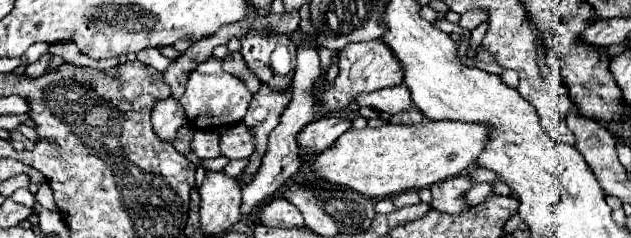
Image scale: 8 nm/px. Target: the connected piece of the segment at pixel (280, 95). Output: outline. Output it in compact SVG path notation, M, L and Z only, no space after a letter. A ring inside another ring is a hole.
M261 84L261 90L253 96L247 114L243 118L243 124L251 128L255 136L255 152L249 156L249 166L245 172L257 172L261 158L267 152L267 138L269 132L279 124L279 118L285 110L285 106L291 100L291 90L285 92L273 92L269 86Z

